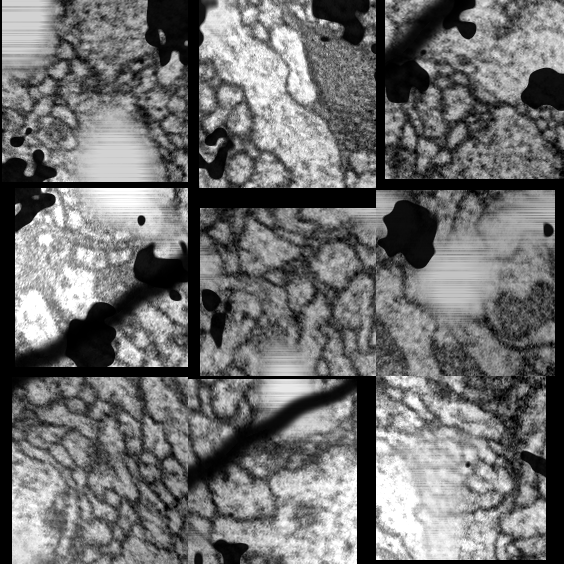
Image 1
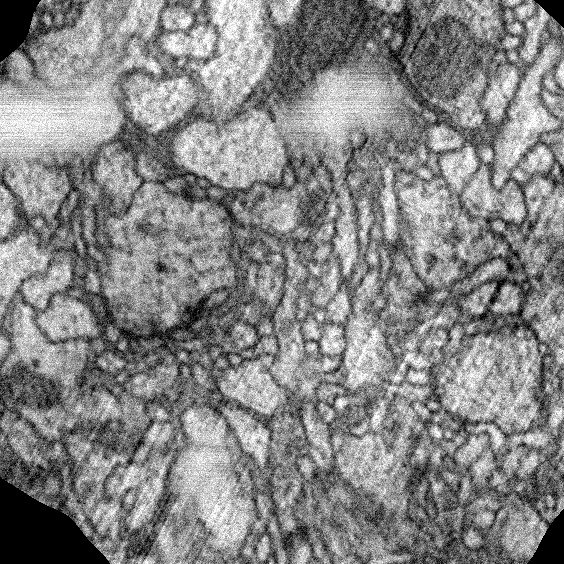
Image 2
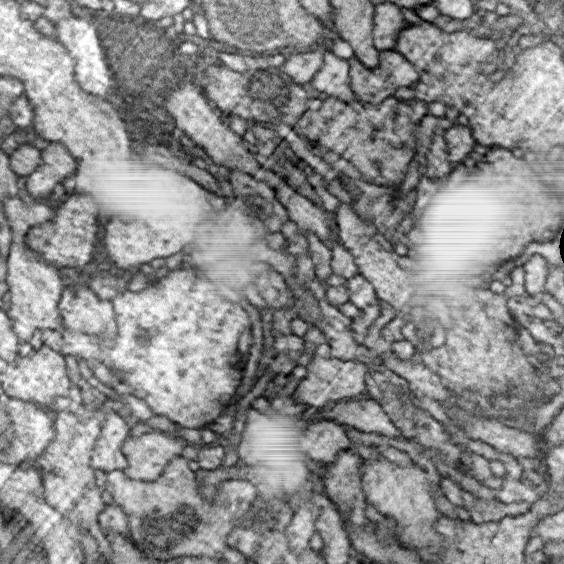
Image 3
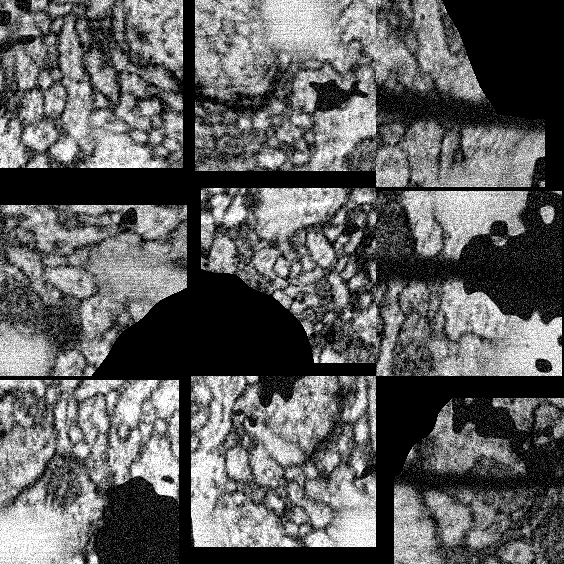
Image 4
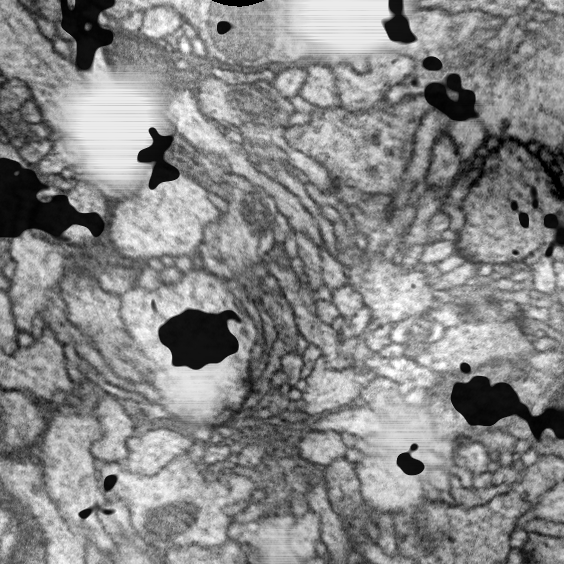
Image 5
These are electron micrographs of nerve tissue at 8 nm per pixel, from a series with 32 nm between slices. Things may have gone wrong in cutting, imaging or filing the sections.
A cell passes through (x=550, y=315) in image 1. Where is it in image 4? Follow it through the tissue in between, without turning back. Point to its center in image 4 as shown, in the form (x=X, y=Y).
(x=354, y=150)

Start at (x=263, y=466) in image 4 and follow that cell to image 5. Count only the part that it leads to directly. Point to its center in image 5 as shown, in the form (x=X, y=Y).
(x=445, y=168)

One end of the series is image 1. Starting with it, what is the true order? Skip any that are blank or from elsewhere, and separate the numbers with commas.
1, 3, 2, 5, 4

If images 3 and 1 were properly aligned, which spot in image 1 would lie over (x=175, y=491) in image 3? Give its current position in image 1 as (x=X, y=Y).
(x=532, y=271)

